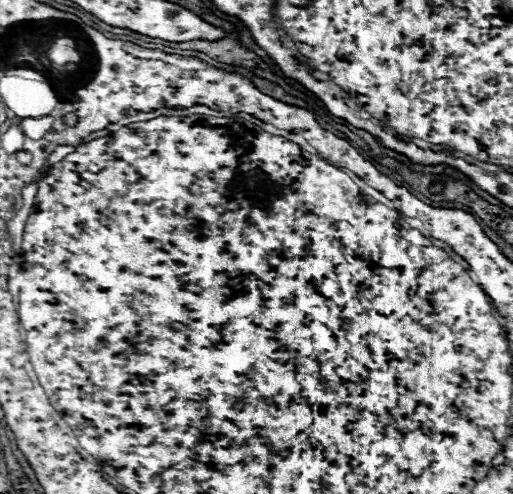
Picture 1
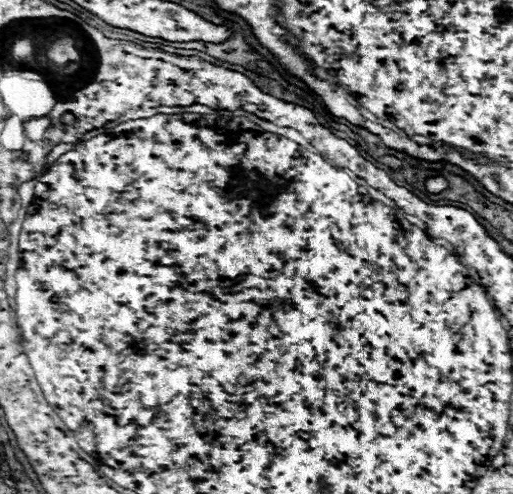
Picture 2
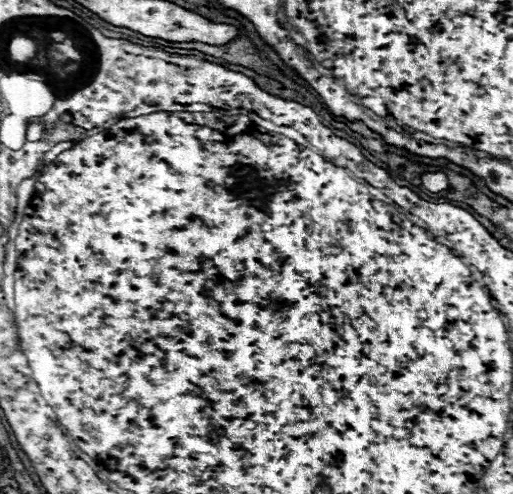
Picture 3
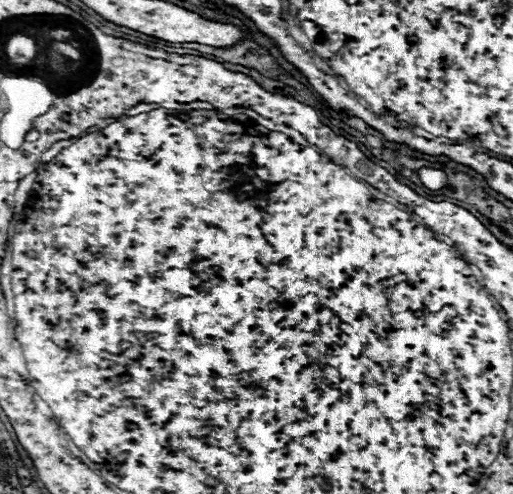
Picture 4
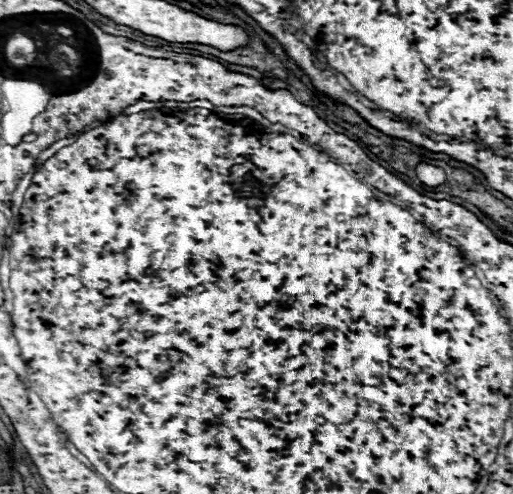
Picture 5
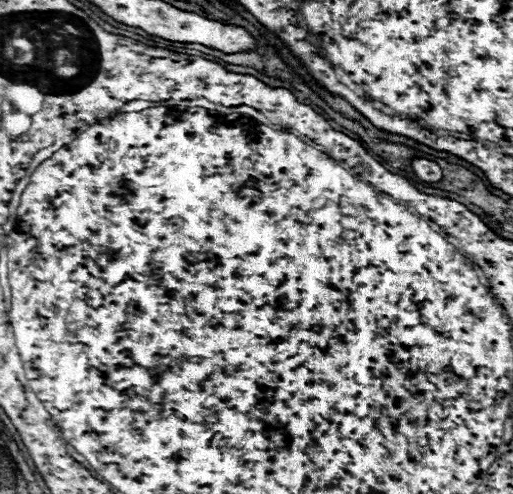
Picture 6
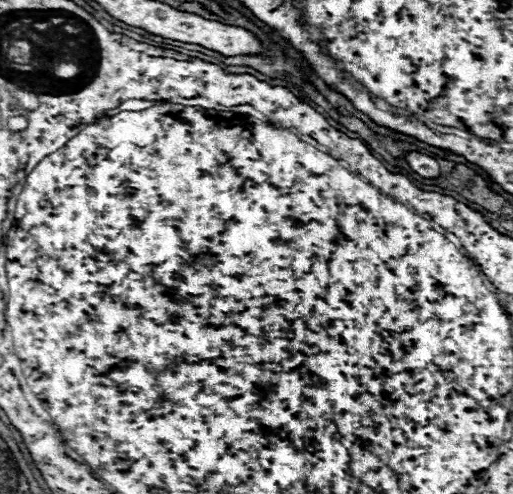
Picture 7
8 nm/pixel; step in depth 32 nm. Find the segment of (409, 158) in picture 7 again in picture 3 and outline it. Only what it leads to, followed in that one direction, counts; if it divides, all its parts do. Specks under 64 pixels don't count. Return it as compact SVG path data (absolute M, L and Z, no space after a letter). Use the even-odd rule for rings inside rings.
M424 172L422 174L422 184L430 190L430 192L440 192L448 188L448 180L444 172Z

